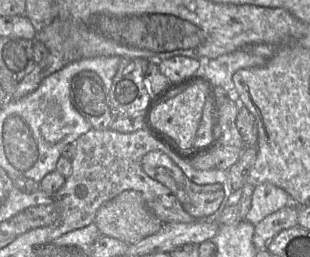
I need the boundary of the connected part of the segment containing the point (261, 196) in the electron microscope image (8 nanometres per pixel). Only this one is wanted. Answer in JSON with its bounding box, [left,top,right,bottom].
[246,183,290,225]

